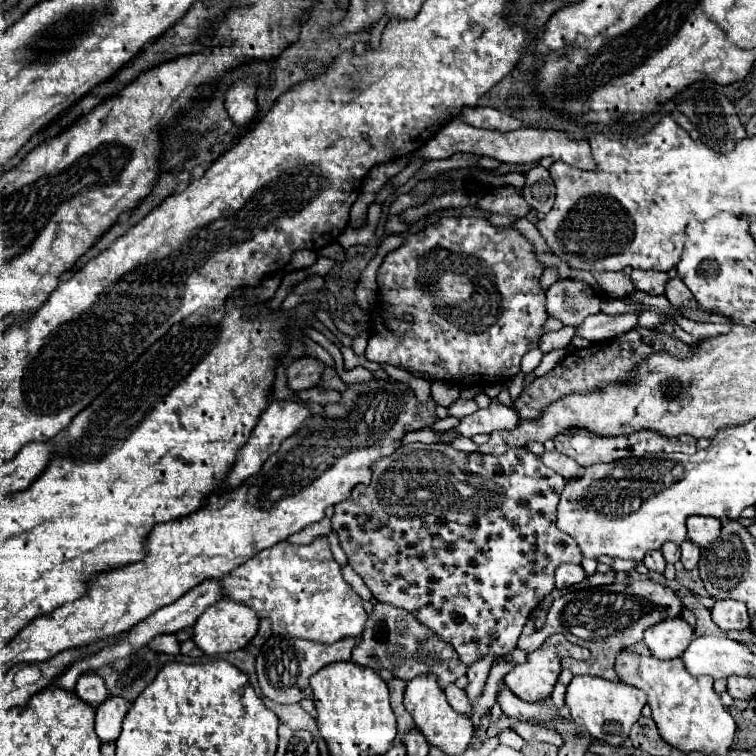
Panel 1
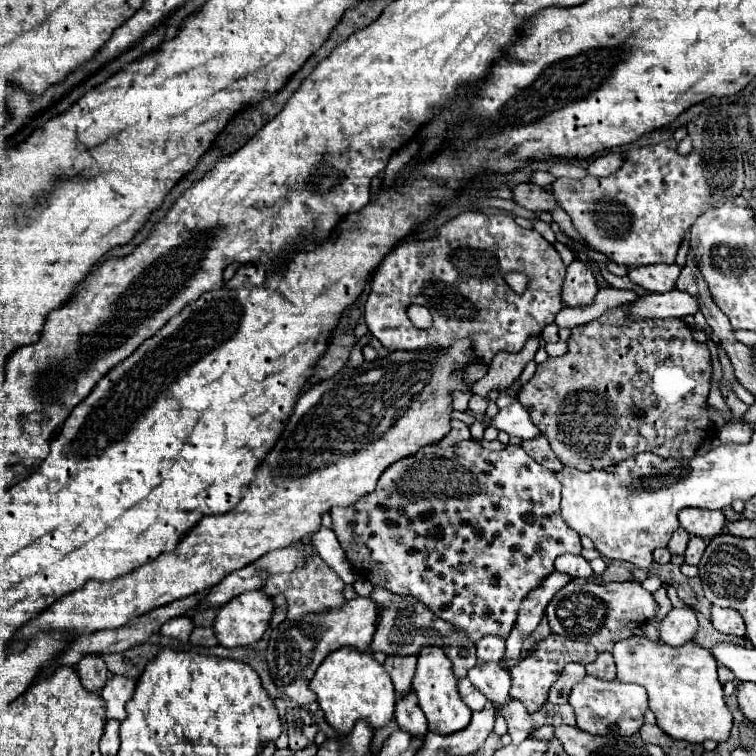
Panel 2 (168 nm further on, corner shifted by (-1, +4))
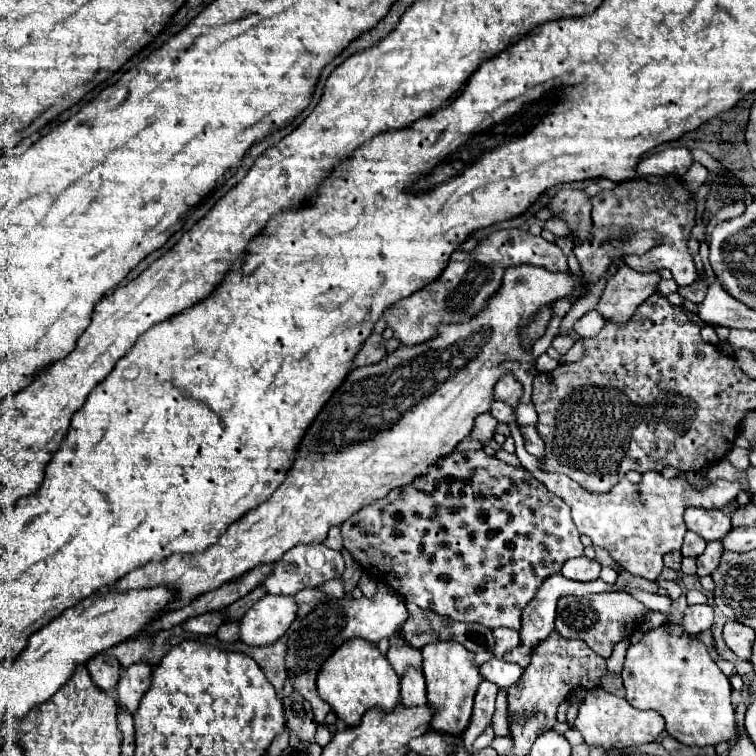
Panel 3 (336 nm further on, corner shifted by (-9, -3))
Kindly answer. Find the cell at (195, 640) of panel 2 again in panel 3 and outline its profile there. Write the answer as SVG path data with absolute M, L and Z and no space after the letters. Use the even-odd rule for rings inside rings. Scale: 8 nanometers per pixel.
M237 620L225 622L225 624L217 630L217 638L223 640L223 642L235 642L235 640L239 640L239 622L237 622Z

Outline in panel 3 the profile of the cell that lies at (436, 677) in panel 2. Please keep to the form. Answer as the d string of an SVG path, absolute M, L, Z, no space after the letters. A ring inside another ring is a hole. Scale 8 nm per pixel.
M453 640L427 644L425 648L421 648L421 654L423 654L421 670L427 680L427 698L437 708L431 728L447 734L463 734L471 720L471 708L477 686L483 682L483 676L479 676L479 666L475 664L475 656L471 656L467 648L455 644Z

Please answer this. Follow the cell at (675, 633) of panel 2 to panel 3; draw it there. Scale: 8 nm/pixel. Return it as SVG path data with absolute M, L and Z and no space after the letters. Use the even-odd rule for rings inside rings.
M697 604L697 606L687 606L685 618L683 618L683 628L687 634L697 636L703 630L709 630L713 626L713 608L709 604Z

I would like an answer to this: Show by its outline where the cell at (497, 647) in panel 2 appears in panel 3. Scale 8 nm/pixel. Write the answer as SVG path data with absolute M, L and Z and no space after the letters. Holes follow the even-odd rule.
M495 628L493 630L493 636L495 636L495 656L501 658L507 650L519 646L519 632L517 630L511 630L511 628Z

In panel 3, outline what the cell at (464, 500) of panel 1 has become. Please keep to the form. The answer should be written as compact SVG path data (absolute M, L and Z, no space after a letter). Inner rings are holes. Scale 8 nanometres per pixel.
M453 450L449 456L439 458L435 464L429 466L429 474L419 476L411 484L393 490L387 498L377 500L373 506L361 508L355 516L351 516L341 526L341 534L343 534L343 546L363 566L363 570L369 576L373 576L377 582L383 582L383 584L391 586L405 600L411 600L419 608L433 610L433 612L437 612L441 616L449 616L451 620L479 622L479 624L483 624L483 626L487 626L491 630L499 628L499 626L519 630L521 628L521 610L527 606L529 600L533 600L533 596L539 590L541 582L547 576L561 572L561 566L565 564L565 560L569 560L573 556L583 556L583 544L579 540L579 532L577 532L577 528L575 528L575 524L571 520L567 504L563 504L563 500L557 498L555 494L547 492L547 488L543 488L543 484L539 480L535 480L527 470L509 466L509 464L505 464L505 462L493 458L493 456L487 456L483 450L469 450L469 452Z

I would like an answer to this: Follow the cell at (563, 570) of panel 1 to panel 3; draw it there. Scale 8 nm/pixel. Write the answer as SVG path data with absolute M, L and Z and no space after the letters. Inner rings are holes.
M585 556L581 558L569 558L563 564L561 574L569 580L577 580L577 582L589 582L589 580L597 580L601 572L601 564L597 560L589 560Z

